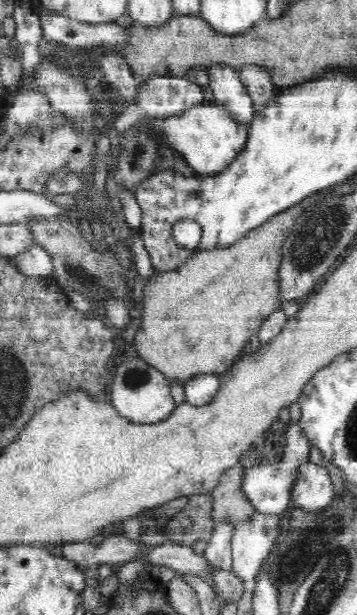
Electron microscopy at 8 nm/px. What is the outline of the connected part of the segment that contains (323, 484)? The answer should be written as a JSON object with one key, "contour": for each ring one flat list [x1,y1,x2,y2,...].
{"contour":[[309,463,300,467,292,488,294,507,306,514,318,514,333,502,336,495,326,466]]}

